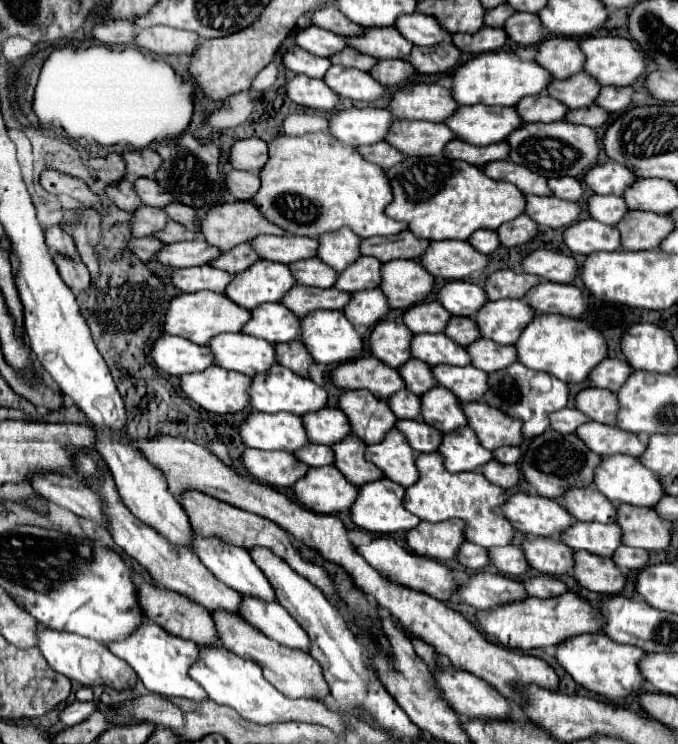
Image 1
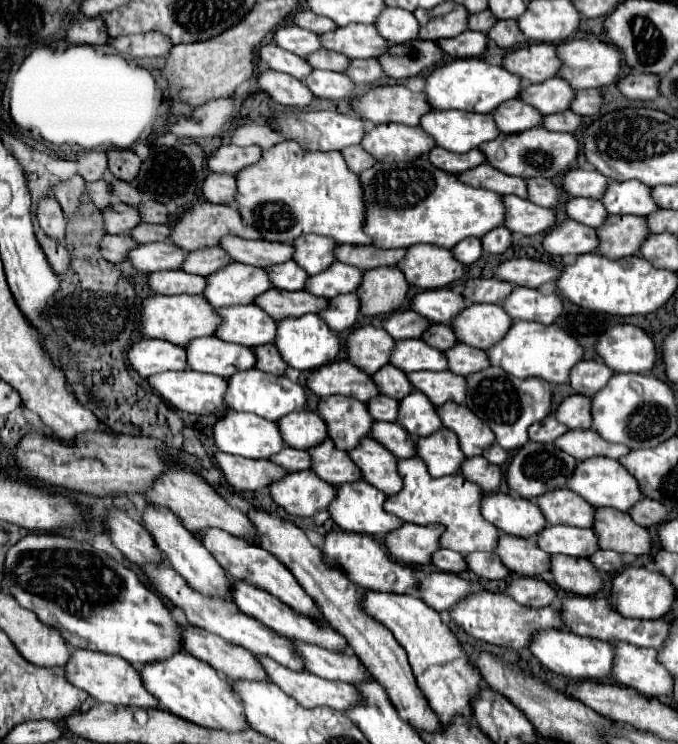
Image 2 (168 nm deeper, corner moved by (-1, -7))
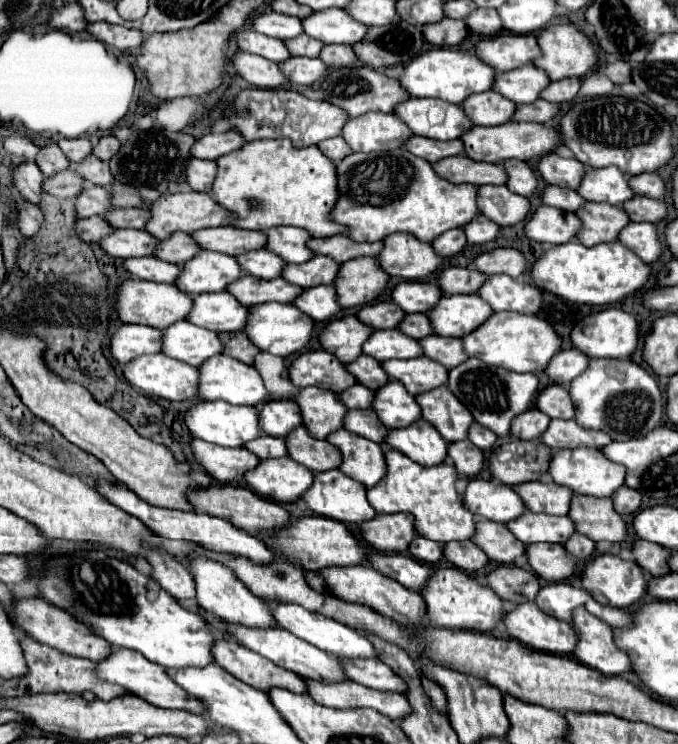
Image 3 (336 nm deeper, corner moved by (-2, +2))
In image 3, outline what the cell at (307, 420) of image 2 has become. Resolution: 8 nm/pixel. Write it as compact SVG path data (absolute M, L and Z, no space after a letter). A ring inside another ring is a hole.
M268 400L268 404L260 408L260 420L262 432L276 438L284 438L302 424L302 416L298 414L298 404L294 400Z

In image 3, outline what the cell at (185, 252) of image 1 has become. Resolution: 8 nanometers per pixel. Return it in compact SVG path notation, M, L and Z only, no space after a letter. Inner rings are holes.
M114 230L110 236L100 240L100 248L114 258L132 258L132 256L152 256L158 246L158 240L144 230Z

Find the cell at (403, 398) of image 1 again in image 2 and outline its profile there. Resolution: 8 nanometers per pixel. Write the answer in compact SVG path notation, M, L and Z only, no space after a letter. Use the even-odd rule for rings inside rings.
M377 395L367 405L369 405L369 413L373 415L375 421L397 421L397 413L399 413L397 399L391 399L391 397L385 397L385 395Z

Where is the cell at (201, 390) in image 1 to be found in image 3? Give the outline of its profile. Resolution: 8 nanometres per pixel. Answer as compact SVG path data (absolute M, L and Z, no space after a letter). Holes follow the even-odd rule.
M164 354L138 356L138 360L130 360L130 364L124 364L122 374L134 388L138 388L148 398L188 400L198 394L198 368L178 362L178 360L172 360Z

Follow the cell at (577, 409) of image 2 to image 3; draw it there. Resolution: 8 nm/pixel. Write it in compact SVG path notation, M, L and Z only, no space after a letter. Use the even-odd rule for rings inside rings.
M550 384L542 392L538 392L534 406L550 418L568 420L574 416L574 406L572 406L570 394L564 386L558 386L558 384Z

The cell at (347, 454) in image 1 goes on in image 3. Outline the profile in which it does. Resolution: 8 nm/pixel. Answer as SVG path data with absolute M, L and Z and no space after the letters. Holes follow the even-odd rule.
M296 426L284 440L288 456L312 472L338 468L342 462L340 450L336 446L328 444L326 440L312 438L304 426Z

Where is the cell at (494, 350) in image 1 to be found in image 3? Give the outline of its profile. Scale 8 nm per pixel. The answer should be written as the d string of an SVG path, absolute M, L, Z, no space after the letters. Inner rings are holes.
M434 334L434 336L426 336L426 340L420 340L418 344L422 346L424 356L442 364L446 370L452 370L454 366L462 364L468 358L460 338L444 338Z

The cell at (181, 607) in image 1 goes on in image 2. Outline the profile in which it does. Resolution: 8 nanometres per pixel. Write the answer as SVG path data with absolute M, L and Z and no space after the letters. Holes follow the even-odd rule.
M183 625L183 649L193 657L209 663L227 679L267 679L259 661L239 645L229 645L229 641L217 637L215 633L205 633L193 625Z

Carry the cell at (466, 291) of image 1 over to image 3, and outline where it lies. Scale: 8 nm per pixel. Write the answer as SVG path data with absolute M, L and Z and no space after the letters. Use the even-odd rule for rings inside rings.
M400 282L392 288L392 302L400 306L406 314L412 312L428 312L440 300L442 292L438 284L428 282Z

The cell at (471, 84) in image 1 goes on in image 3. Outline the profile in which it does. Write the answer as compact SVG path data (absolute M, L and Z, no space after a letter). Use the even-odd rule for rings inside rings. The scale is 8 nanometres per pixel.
M434 48L410 60L410 64L404 66L404 72L398 80L402 88L414 98L440 98L452 104L460 104L470 94L490 90L494 76L496 70L480 62L474 54L466 54L456 48Z

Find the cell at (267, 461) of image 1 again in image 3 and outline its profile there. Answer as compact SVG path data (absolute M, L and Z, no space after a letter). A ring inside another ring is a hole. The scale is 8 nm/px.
M192 440L190 442L192 446L192 452L194 452L194 458L196 462L218 482L224 482L224 484L232 484L232 480L240 480L244 472L256 468L258 464L258 456L250 454L246 448L222 448L218 444L210 444L210 442L204 442L204 440Z

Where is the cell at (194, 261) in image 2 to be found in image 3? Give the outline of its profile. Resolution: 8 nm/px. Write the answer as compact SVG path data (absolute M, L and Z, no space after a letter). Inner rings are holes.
M174 232L166 240L158 242L158 252L154 252L154 256L160 260L172 262L172 264L184 264L194 254L198 254L198 250L200 250L200 246L192 240L190 234Z

